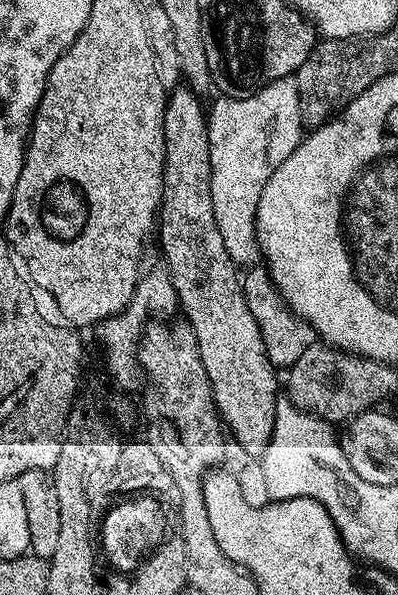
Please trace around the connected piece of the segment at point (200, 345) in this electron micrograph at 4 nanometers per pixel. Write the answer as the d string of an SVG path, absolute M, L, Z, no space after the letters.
M174 87L167 97L167 108L163 114L165 133L165 165L163 166L163 203L157 216L157 239L163 246L167 258L166 270L179 298L179 307L186 322L191 324L197 337L197 349L205 365L205 373L211 382L215 398L215 410L226 430L248 451L251 457L258 456L273 437L275 401L281 391L281 379L276 367L271 364L261 341L261 329L249 313L245 301L243 280L237 264L229 257L225 241L221 241L221 229L217 229L217 217L213 217L213 189L211 188L211 162L209 161L209 133L205 103L190 87Z

